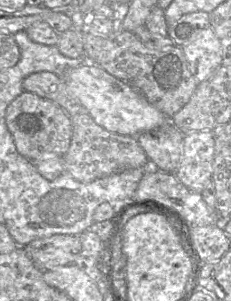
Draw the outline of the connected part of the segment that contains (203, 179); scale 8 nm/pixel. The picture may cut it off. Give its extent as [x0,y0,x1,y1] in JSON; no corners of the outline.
[174,131,215,194]

